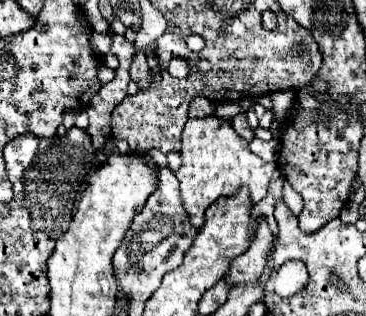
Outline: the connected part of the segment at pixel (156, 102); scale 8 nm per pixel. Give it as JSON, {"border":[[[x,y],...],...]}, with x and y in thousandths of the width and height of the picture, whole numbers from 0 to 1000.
{"border":[[[445,222],[445,259],[418,259],[402,285],[374,291],[369,304],[342,304],[331,329],[314,335],[303,399],[309,430],[320,443],[342,443],[363,481],[434,468],[440,481],[489,475],[489,430],[511,386],[511,335],[527,304],[505,304],[505,291],[538,291],[538,241],[549,228],[522,228],[511,247],[473,247]]]}

